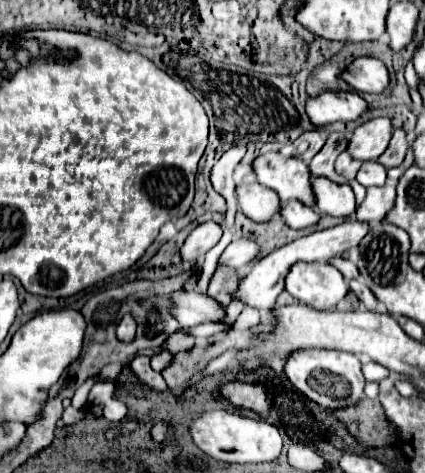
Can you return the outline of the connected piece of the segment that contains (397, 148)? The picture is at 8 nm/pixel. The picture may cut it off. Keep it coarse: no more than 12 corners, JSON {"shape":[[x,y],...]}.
{"shape":[[394,130],[388,150],[378,158],[384,168],[400,166],[408,140],[404,130]]}

